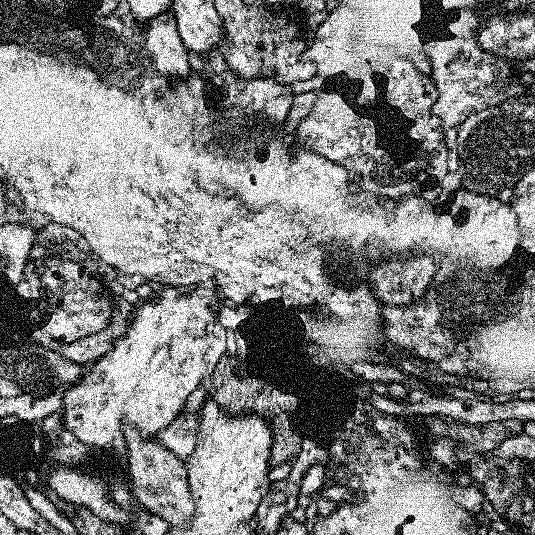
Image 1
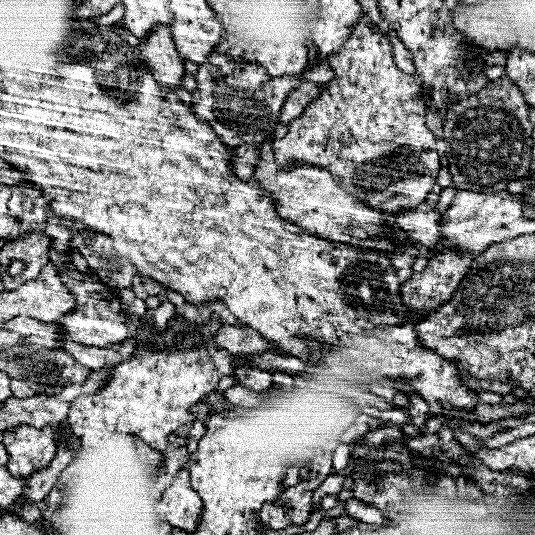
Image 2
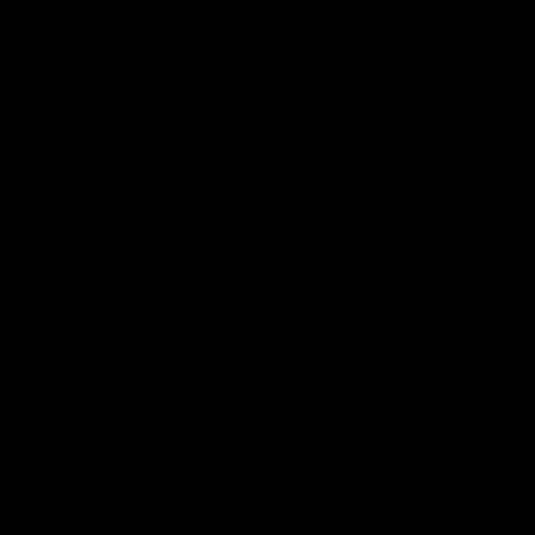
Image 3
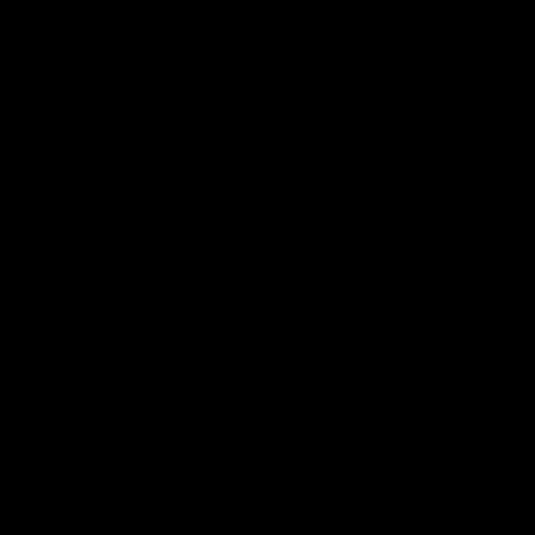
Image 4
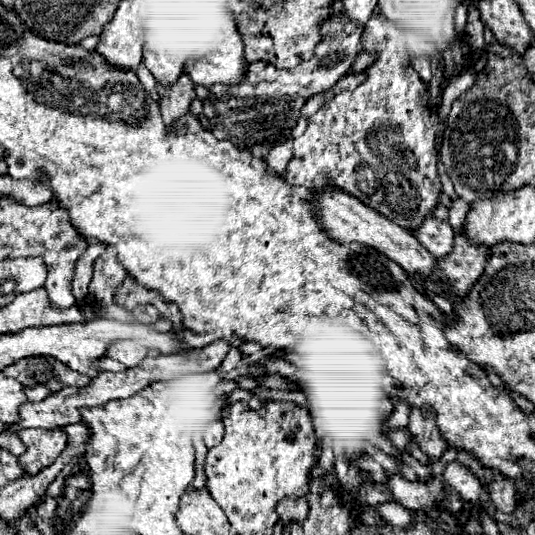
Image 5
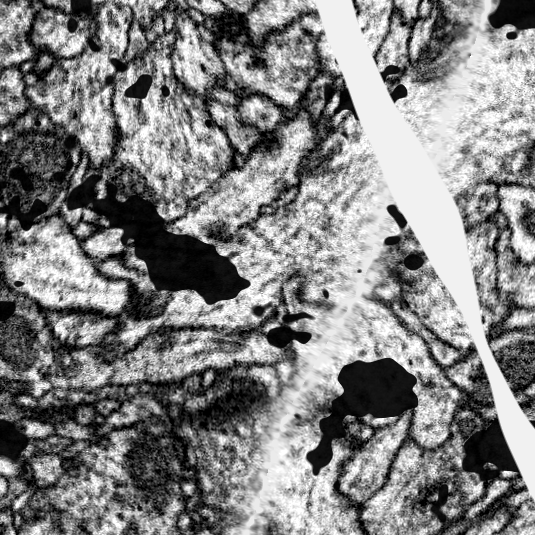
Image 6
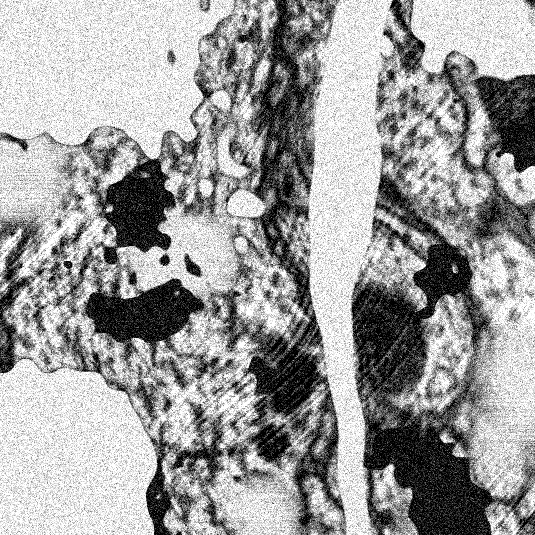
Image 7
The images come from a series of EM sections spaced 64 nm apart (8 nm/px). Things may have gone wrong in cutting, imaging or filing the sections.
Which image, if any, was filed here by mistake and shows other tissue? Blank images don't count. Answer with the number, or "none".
7

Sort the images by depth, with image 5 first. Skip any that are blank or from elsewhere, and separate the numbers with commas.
5, 2, 1, 6

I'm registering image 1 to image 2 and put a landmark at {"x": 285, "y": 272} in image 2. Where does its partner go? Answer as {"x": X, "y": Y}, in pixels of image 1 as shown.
{"x": 269, "y": 260}

